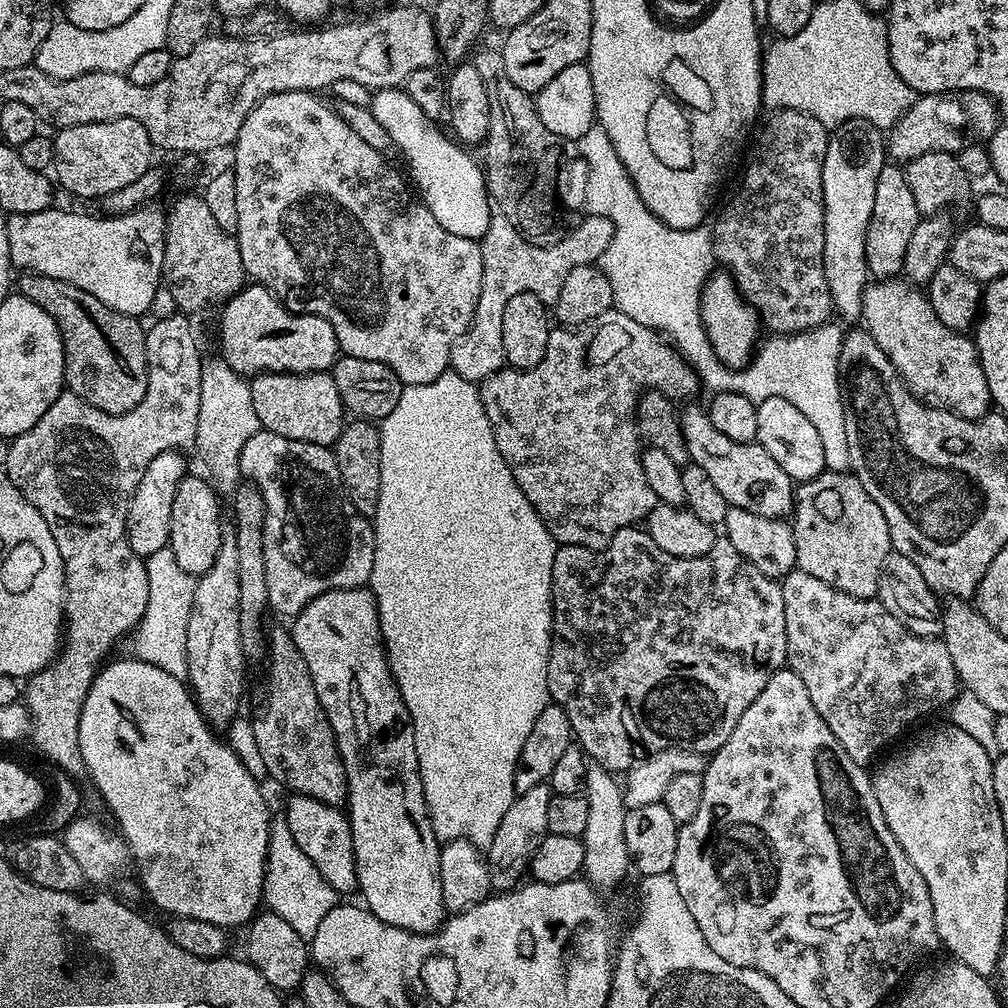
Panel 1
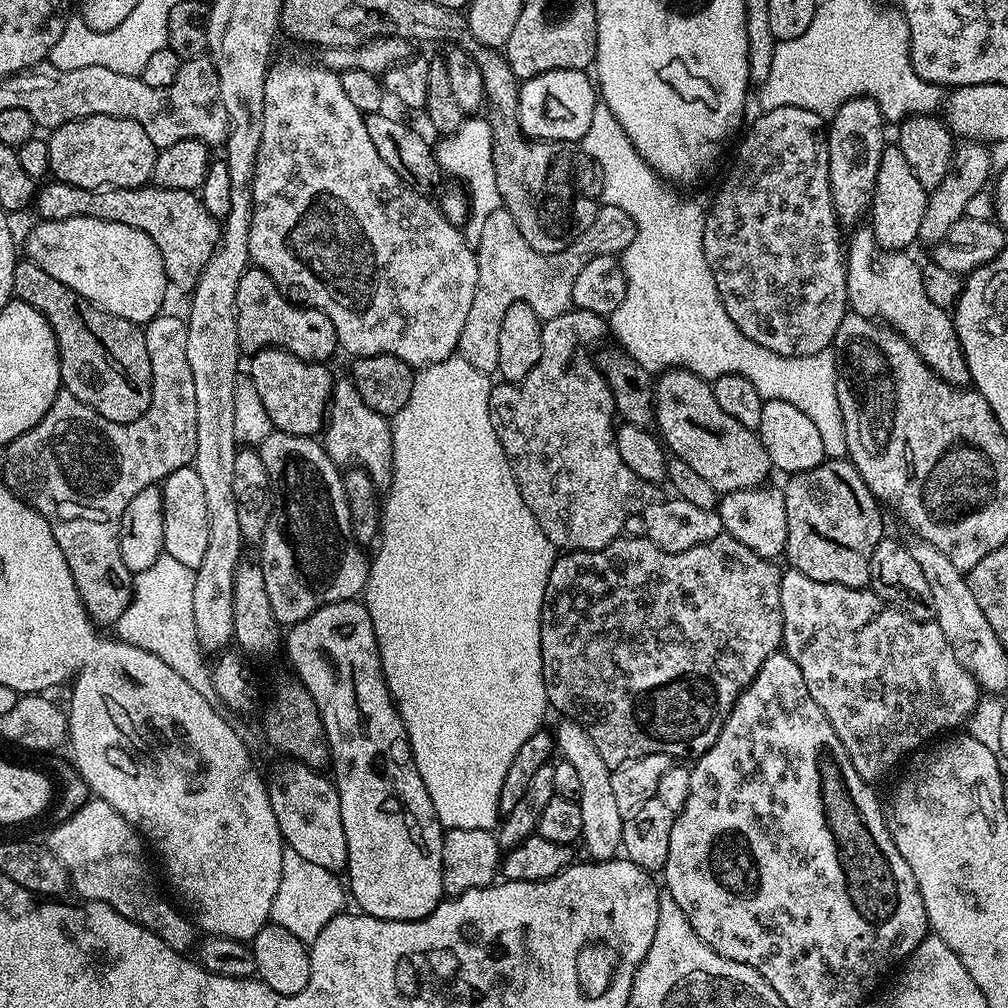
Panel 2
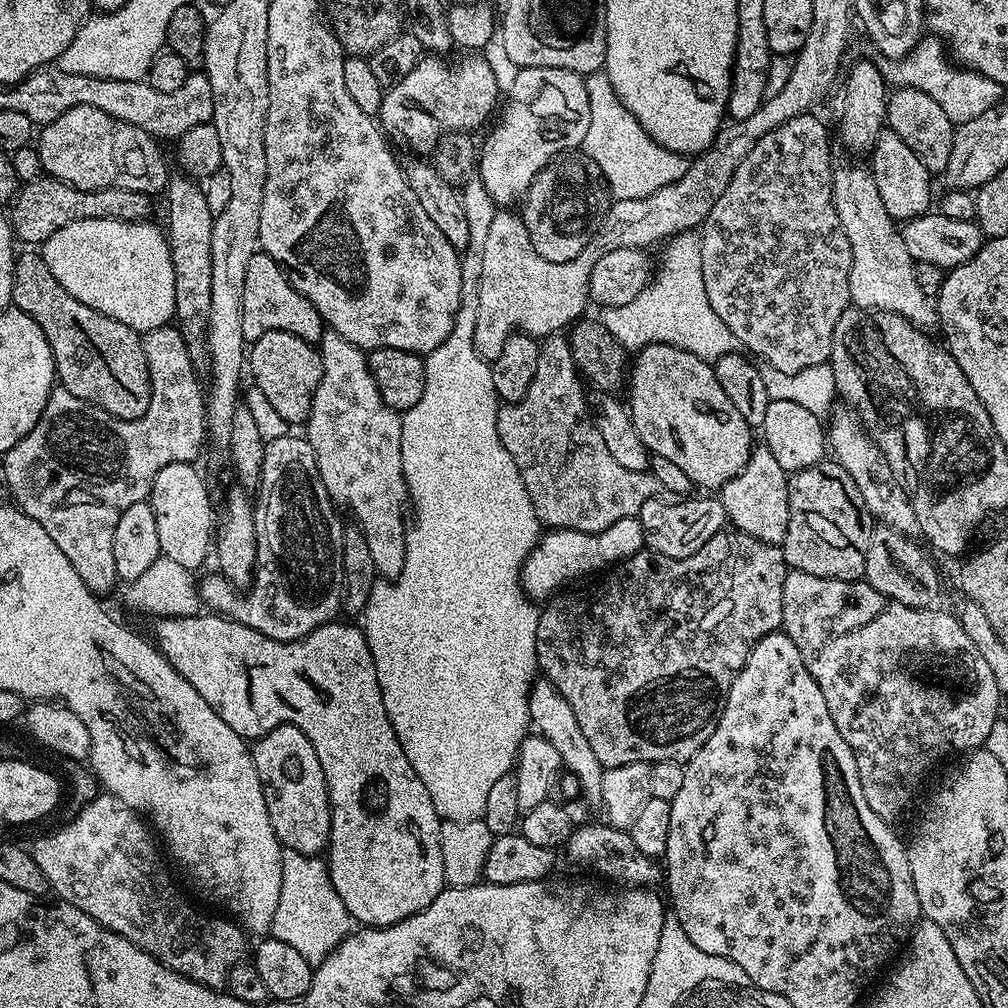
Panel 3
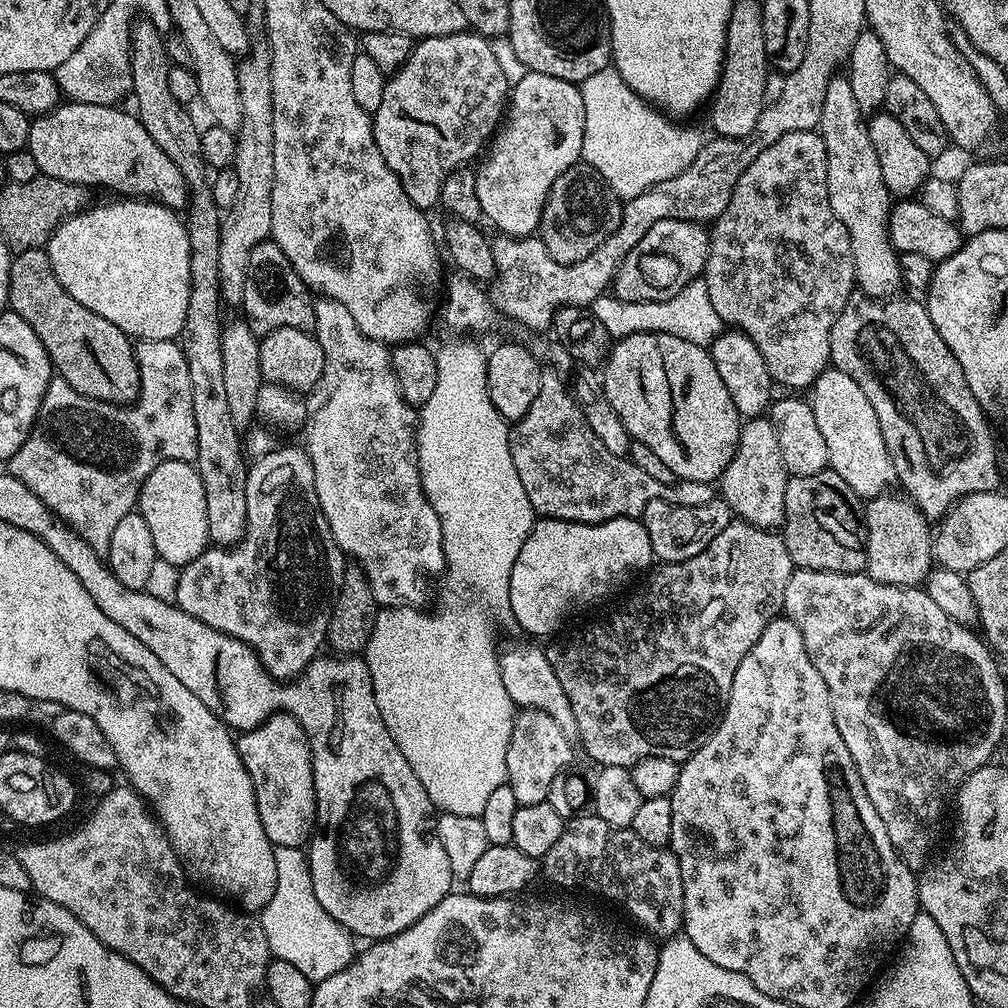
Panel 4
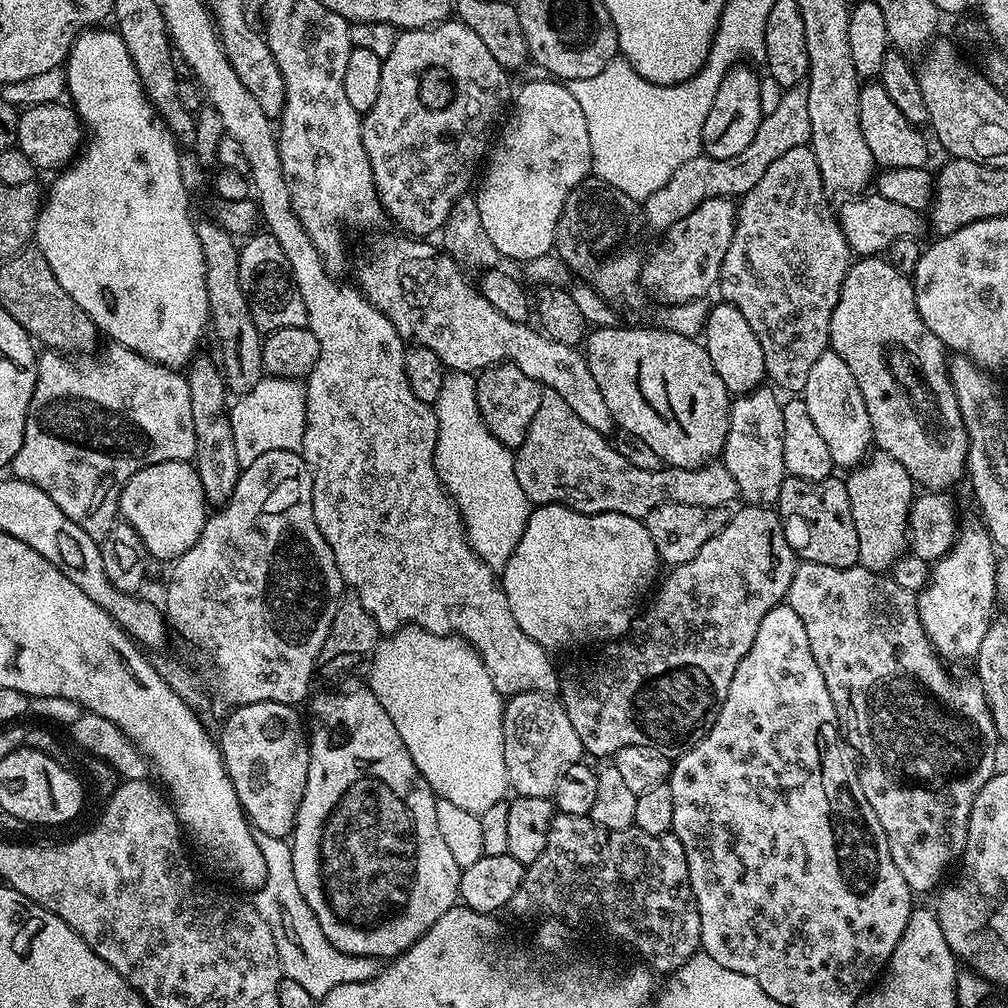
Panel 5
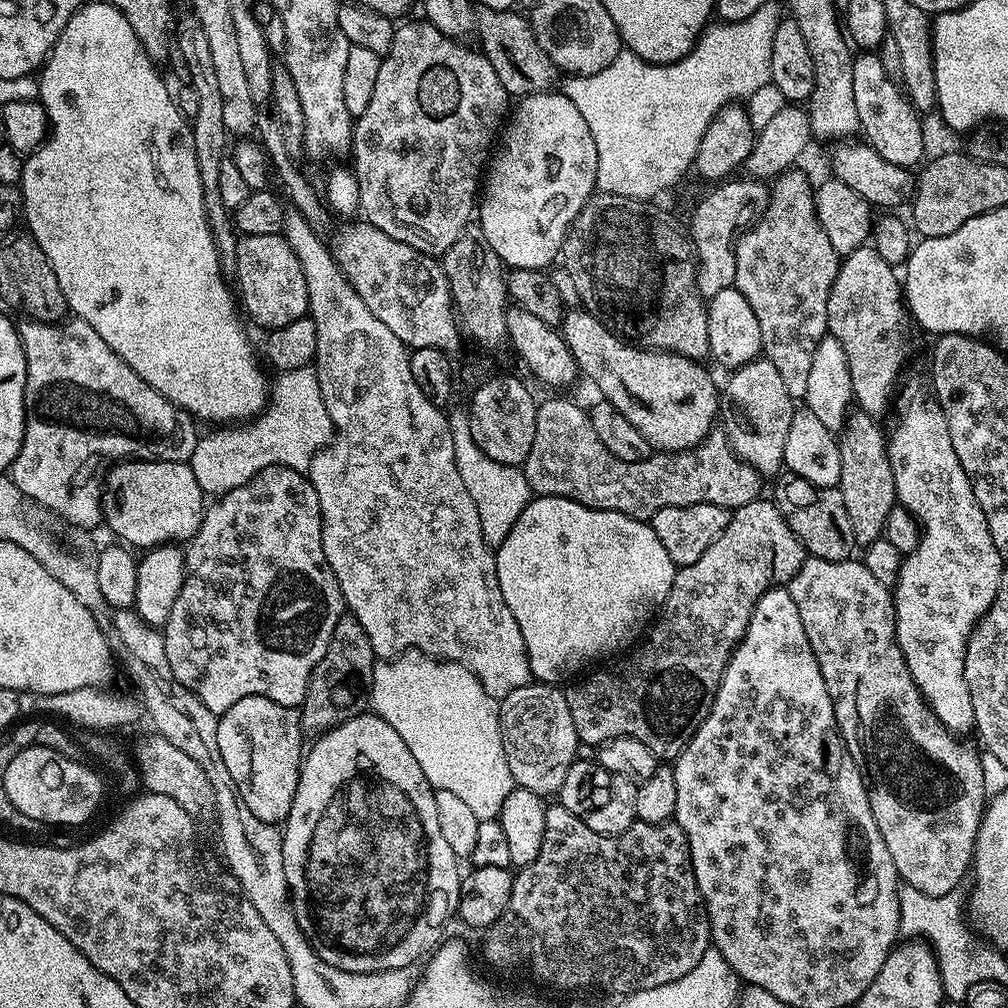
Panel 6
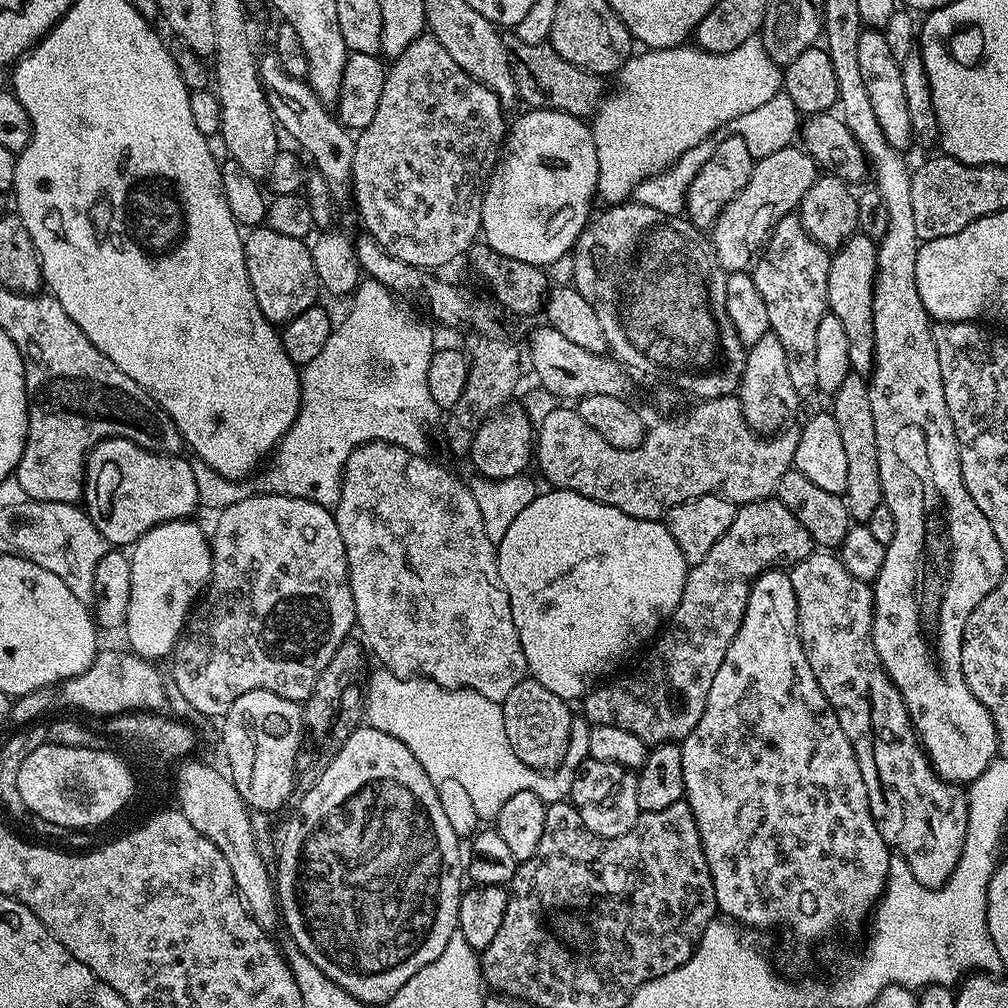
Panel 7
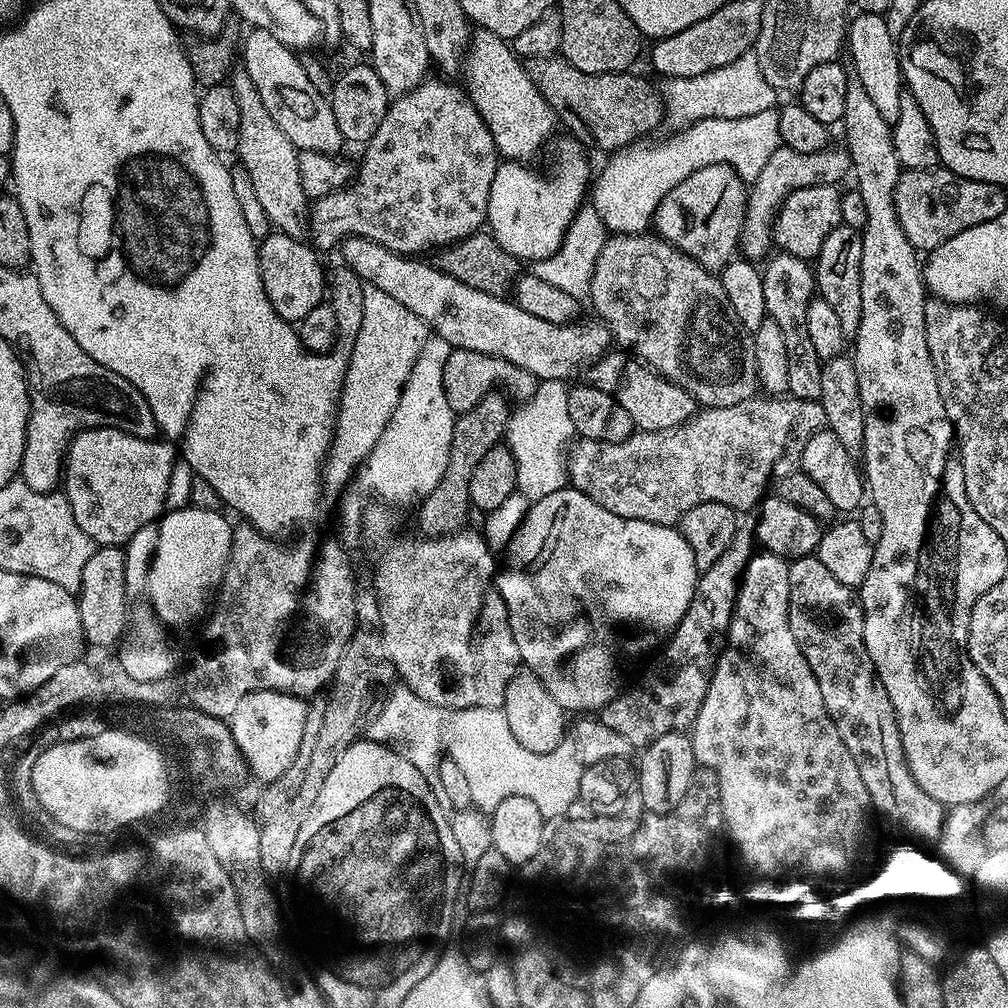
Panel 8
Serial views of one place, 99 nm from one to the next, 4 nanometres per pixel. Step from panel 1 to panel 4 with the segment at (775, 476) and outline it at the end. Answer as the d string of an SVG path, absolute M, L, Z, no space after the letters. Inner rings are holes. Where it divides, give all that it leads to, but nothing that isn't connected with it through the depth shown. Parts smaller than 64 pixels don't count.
M643 332L619 337L608 350L608 358L602 365L602 387L606 402L614 406L614 414L622 418L628 435L642 442L674 470L680 480L706 482L719 481L730 466L740 441L742 417L730 398L730 390L722 383L718 366L714 366L711 351L703 344L686 342L686 338L674 338L674 334Z

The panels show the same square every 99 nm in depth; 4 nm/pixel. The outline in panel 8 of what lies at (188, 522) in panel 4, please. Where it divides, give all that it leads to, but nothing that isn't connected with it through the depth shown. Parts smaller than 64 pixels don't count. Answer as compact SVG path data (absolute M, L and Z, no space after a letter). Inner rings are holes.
M86 428L76 433L68 444L64 457L62 491L70 502L74 522L86 530L93 545L124 546L142 526L159 520L165 512L183 508L189 503L193 473L178 455L175 444L164 438L147 440L130 434L123 428Z

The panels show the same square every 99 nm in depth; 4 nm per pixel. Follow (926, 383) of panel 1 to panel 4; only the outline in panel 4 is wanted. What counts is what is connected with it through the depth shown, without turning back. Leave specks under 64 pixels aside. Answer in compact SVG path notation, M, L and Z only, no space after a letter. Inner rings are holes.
M834 75L826 86L818 131L822 142L826 142L826 190L830 210L834 210L842 226L846 226L846 234L850 234L859 291L865 296L891 297L902 288L900 257L888 237L888 213L894 200L886 182L882 182L878 154L874 154L874 142L870 142L865 117L854 102L854 90L850 90L847 75Z

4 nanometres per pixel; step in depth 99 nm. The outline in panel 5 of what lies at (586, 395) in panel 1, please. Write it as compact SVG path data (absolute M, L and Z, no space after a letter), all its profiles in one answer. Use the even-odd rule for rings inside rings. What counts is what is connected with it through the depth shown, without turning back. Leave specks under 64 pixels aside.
M542 391L542 402L538 402L538 410L534 414L534 422L530 422L530 430L526 430L526 438L515 449L516 465L514 474L518 474L518 486L526 490L526 498L533 505L561 504L573 508L582 514L626 514L635 520L643 518L654 510L654 506L663 504L681 504L682 506L702 506L703 508L723 508L737 499L736 483L726 470L723 462L704 464L700 468L670 468L662 466L658 470L638 470L638 466L630 466L622 454L616 452L609 437L598 430L590 430L566 402L554 391Z

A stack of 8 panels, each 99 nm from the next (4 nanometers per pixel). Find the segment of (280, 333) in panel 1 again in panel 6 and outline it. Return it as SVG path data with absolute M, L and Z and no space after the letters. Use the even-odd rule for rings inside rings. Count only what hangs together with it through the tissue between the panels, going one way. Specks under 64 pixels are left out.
M250 234L241 235L235 241L236 247L236 280L240 283L240 292L238 288L238 300L242 305L243 311L248 311L247 319L257 324L263 330L281 328L290 326L298 318L309 315L308 310L308 286L306 284L306 274L302 272L302 266L290 242L284 239L283 235L274 234Z

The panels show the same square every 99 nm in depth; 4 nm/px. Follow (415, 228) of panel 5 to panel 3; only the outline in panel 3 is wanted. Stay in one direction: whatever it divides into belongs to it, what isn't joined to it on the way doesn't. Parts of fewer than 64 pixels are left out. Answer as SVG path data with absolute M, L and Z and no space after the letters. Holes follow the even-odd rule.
M425 54L402 82L385 91L378 120L389 137L397 136L406 147L416 151L413 153L432 154L446 134L468 134L471 128L489 123L488 115L497 111L502 84L500 88L495 70L480 57L483 55L461 56L461 60L448 65L444 61L447 59L439 55Z

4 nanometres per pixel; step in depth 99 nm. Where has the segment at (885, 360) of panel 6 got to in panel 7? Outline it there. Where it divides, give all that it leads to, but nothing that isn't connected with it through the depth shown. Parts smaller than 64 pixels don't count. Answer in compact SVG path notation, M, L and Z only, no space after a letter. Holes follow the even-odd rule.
M859 234L851 236L835 249L830 262L828 312L842 322L846 342L850 342L852 371L867 377L874 363L874 286L876 285L877 241Z

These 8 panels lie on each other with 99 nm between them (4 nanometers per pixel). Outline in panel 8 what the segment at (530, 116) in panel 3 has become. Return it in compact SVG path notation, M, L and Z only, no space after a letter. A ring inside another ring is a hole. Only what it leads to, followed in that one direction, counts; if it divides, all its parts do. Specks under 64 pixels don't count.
M567 139L556 148L552 176L539 176L524 162L500 162L496 165L494 182L490 182L486 224L490 235L496 239L496 245L521 262L545 260L554 254L572 219L585 203L590 188L588 160L580 149L583 148L581 141Z

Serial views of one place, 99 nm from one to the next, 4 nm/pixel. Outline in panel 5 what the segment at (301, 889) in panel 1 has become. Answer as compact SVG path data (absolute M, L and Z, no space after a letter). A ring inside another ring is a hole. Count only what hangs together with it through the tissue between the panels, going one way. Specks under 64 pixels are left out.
M259 834L256 841L266 864L266 882L261 888L255 889L254 903L266 926L270 926L270 934L274 934L281 973L287 979L298 982L298 986L306 989L306 994L317 998L323 998L334 986L362 982L378 975L382 964L377 957L346 954L334 947L326 934L322 934L318 918L314 918L314 910L306 906L302 890L298 890L298 882L294 882L291 843L287 839L270 838L270 834Z

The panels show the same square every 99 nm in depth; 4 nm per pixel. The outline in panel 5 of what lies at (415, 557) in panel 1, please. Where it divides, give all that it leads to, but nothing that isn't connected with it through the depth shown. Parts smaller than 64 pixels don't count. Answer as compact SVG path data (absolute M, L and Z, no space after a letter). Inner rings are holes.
M452 372L450 378L442 382L442 394L438 394L435 405L438 422L438 442L434 462L436 473L444 484L449 496L456 502L456 508L464 519L468 545L493 570L502 570L514 554L514 546L518 546L518 538L522 538L522 530L526 530L530 502L526 498L526 490L518 486L518 474L514 474L516 457L513 449L507 448L484 424L482 414L478 410L476 397L476 376L466 372ZM401 626L396 632L385 635L381 639L366 672L367 675L372 675L366 682L371 687L374 698L378 698L378 702L382 702L382 710L386 710L386 714L390 714L390 722L396 724L398 738L402 738L406 750L410 750L410 754L414 758L414 766L418 766L422 778L426 778L426 782L432 787L439 799L454 802L454 806L459 806L461 810L470 810L479 814L490 810L490 806L494 806L494 802L509 795L510 789L506 778L506 762L504 761L504 735L502 734L505 701L502 699L500 691L494 686L482 658L465 640L461 640L458 636L430 634L415 626Z

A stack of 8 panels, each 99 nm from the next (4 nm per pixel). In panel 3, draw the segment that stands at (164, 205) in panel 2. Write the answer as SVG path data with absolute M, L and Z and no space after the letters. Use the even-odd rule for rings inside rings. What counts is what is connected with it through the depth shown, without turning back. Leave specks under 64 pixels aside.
M41 174L37 180L27 181L17 192L15 200L11 201L10 223L17 241L25 240L25 245L40 246L50 238L50 234L58 234L62 226L70 226L70 222L82 222L83 220L134 220L143 221L148 212L149 197L142 192L131 192L121 188L103 188L102 190L82 190L70 186L66 182L56 180L53 176Z

